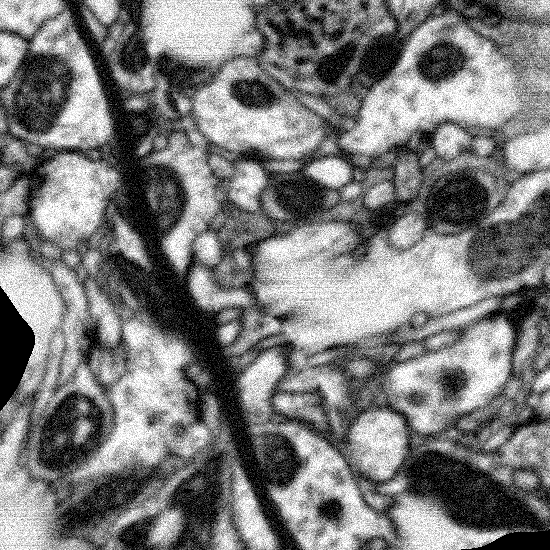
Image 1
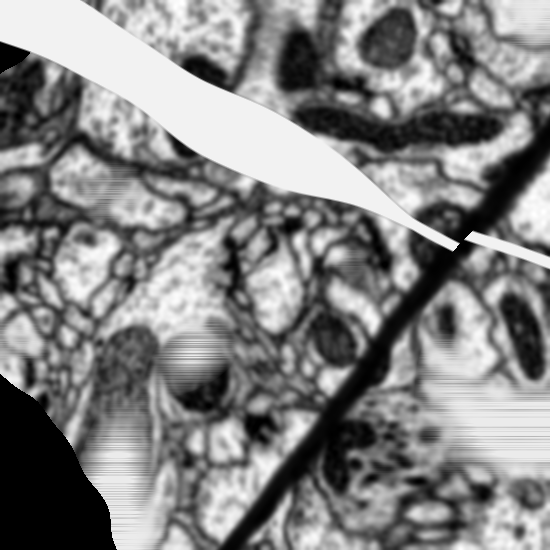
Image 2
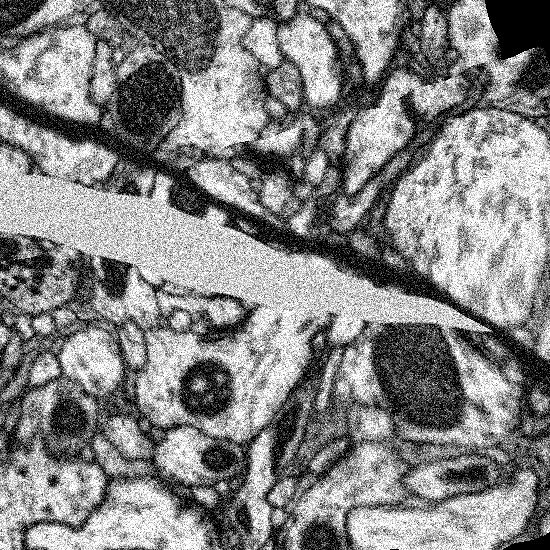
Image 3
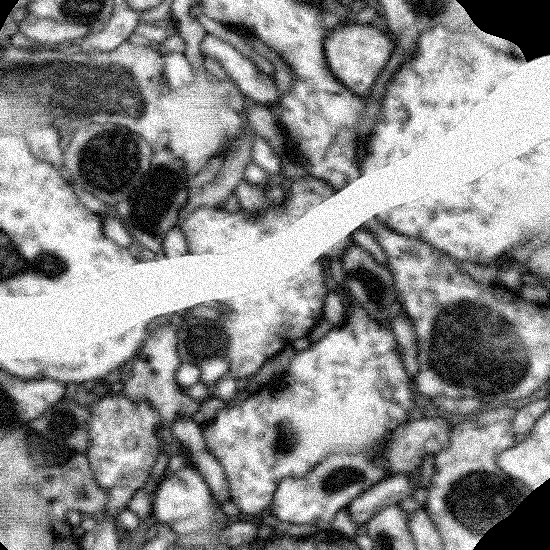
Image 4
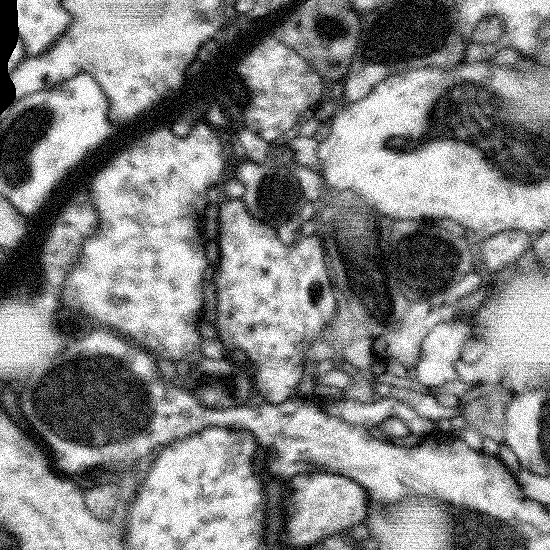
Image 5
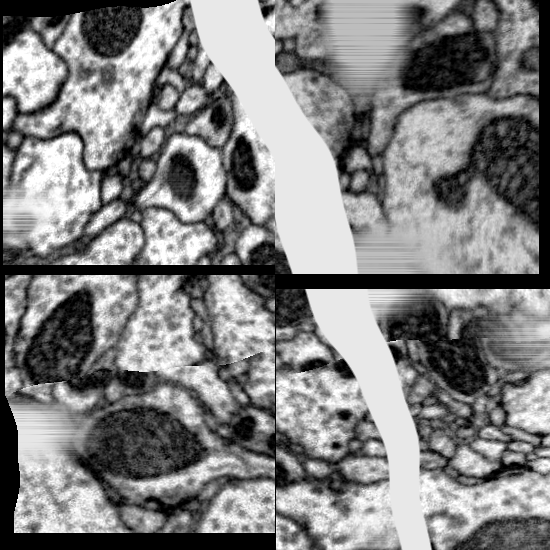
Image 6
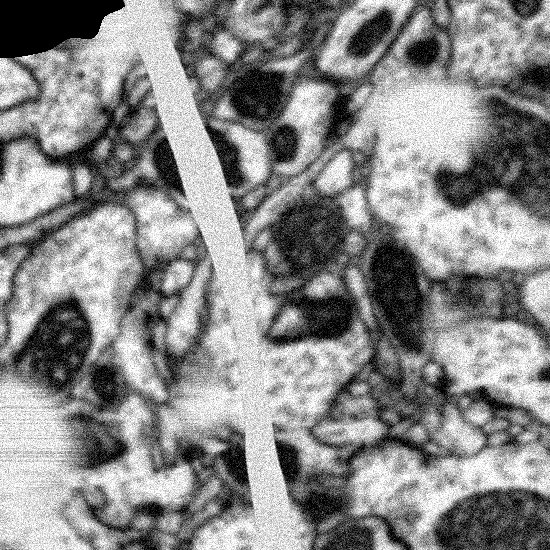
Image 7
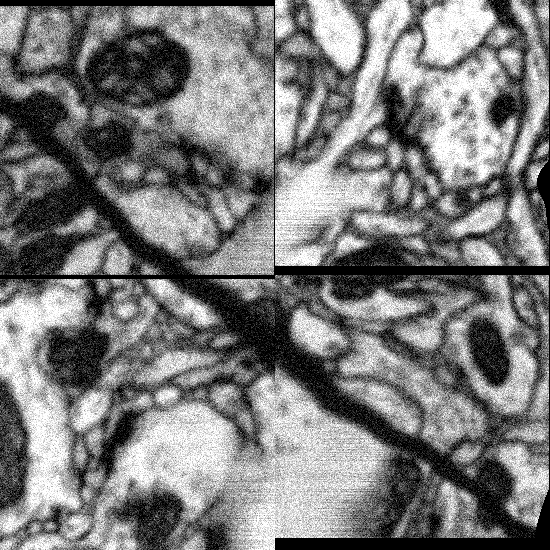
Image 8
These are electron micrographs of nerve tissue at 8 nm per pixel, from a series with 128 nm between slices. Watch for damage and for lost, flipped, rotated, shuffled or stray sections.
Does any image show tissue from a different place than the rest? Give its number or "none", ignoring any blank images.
none

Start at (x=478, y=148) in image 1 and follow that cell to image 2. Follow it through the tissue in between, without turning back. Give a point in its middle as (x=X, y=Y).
(x=195, y=442)

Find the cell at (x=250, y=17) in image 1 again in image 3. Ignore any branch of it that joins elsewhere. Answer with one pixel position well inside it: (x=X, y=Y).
(x=44, y=324)

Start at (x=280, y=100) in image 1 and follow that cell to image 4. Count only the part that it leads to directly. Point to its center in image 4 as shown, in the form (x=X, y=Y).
(x=152, y=377)

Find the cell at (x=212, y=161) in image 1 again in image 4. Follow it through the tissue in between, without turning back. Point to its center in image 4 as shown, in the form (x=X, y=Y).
(x=225, y=388)

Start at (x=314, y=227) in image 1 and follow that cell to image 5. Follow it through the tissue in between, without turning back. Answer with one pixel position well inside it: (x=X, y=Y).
(x=270, y=304)

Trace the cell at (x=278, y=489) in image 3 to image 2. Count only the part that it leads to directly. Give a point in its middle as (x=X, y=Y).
(x=485, y=91)

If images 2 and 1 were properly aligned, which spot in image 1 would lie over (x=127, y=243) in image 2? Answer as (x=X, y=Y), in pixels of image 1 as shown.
(x=388, y=366)

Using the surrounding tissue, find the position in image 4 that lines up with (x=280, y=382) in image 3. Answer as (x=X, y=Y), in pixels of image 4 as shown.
(x=358, y=410)

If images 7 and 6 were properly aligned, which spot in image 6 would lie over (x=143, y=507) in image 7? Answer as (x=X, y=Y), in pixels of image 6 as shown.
(x=166, y=499)

